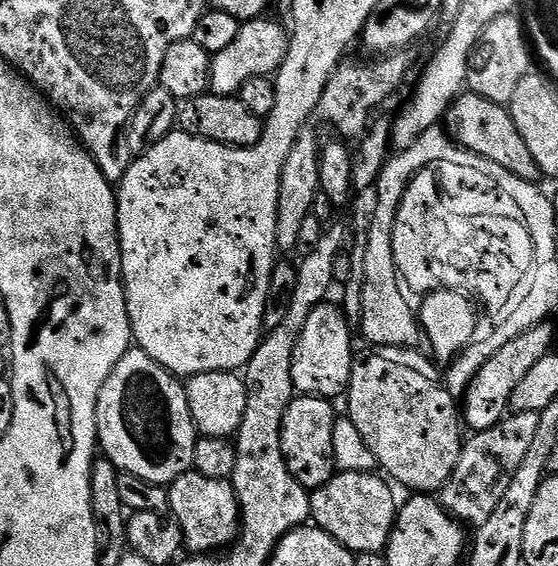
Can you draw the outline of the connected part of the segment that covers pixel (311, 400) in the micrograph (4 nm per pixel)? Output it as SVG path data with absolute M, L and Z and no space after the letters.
M299 395L292 398L283 414L281 449L291 476L308 489L324 487L337 474L333 457L333 425L337 418L336 404L318 395Z

